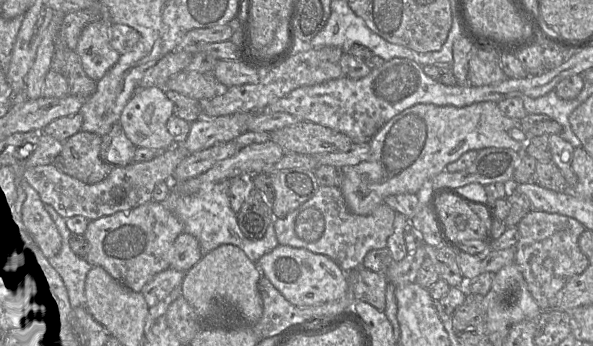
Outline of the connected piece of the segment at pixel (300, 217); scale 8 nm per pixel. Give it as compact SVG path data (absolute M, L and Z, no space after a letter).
M320 186L311 199L285 218L276 219L274 228L280 245L326 255L348 273L363 267L369 251L387 247L395 216L396 212L385 203L368 215L356 215L348 209L340 188Z

